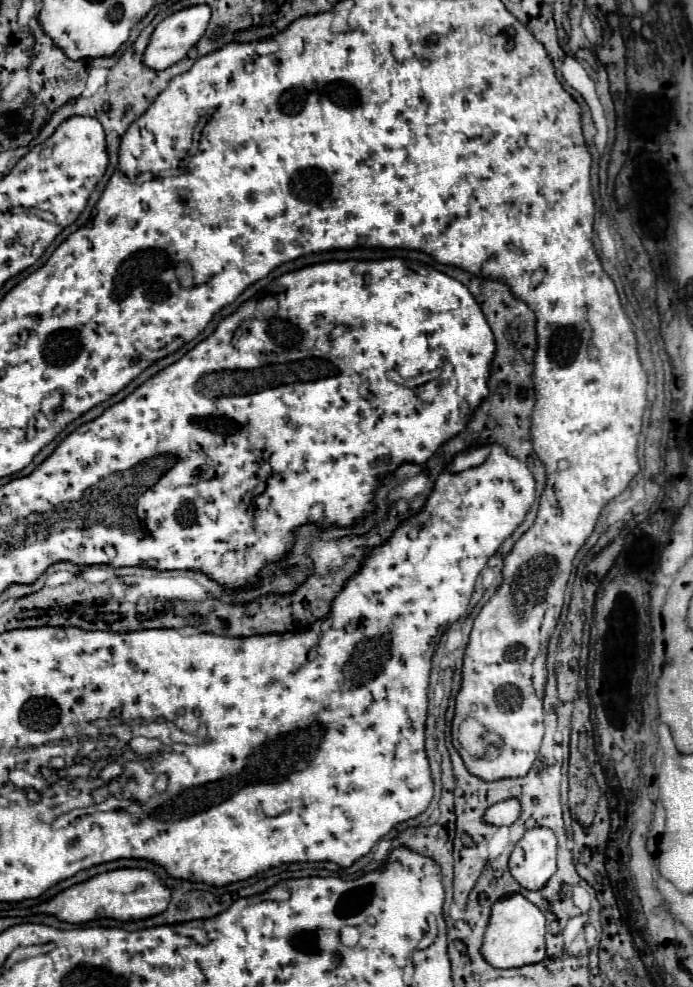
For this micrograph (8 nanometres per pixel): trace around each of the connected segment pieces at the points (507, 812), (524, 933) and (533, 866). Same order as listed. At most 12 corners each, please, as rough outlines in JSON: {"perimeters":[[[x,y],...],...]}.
{"perimeters":[[[514,798],[490,806],[484,820],[494,826],[510,826],[520,816]],[[520,894],[492,906],[482,956],[494,968],[544,960],[544,914]],[[530,828],[514,846],[510,872],[540,890],[556,872],[556,834]]]}

